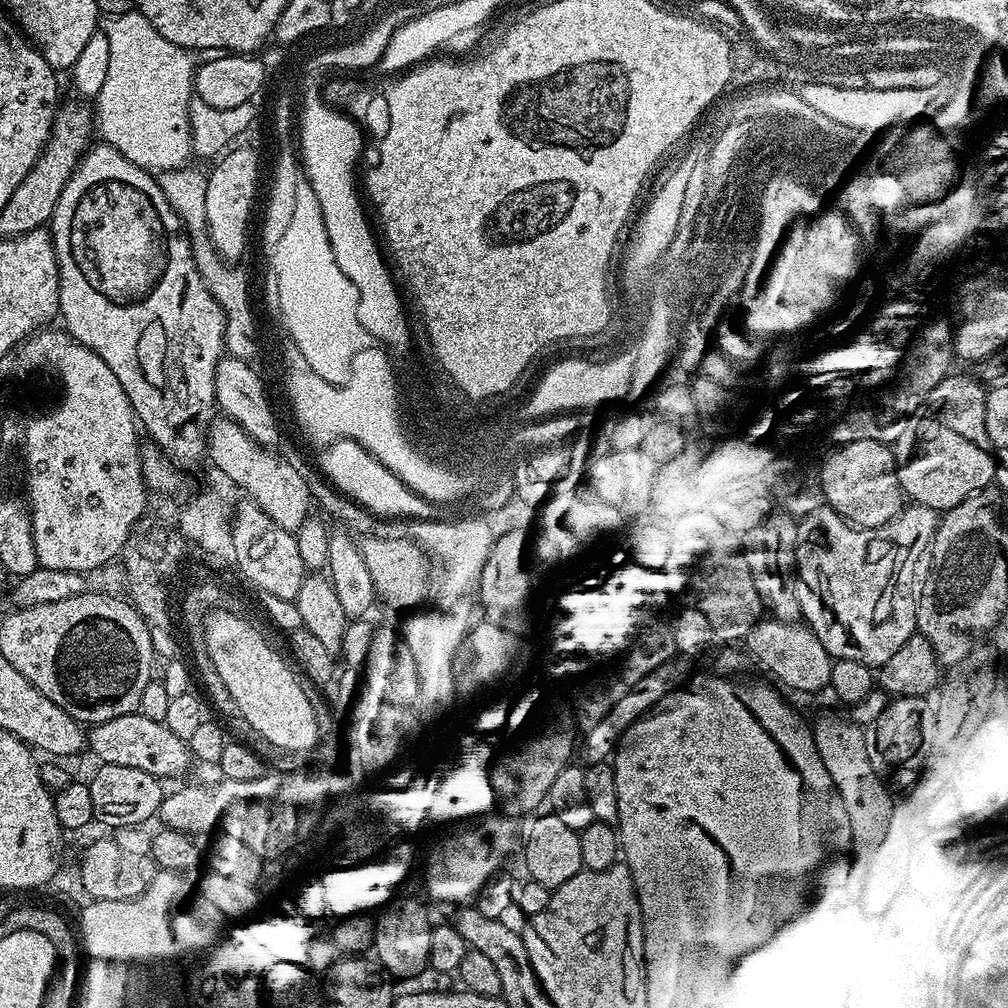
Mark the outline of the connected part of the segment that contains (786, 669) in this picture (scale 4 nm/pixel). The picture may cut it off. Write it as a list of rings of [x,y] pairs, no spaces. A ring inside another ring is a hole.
[[[762,618],[756,625],[749,630],[746,637],[746,652],[752,656],[773,676],[773,681],[781,680],[788,688],[793,688],[796,692],[820,692],[827,689],[830,685],[830,670],[834,663],[834,657],[822,646],[819,638],[813,634],[811,628],[800,622],[787,622],[775,618]]]

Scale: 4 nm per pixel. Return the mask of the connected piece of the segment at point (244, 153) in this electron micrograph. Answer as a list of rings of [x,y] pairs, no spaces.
[[[233,147],[215,161],[216,169],[207,173],[206,190],[207,235],[221,254],[240,252],[248,236],[248,219],[252,216],[252,203],[256,200],[256,187],[260,184],[260,156],[252,148]]]

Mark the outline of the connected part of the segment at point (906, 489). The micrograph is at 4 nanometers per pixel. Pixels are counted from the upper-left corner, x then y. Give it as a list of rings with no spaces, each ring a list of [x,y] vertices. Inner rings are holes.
[[[949,374],[930,390],[924,405],[908,417],[894,451],[900,491],[911,503],[943,514],[966,497],[983,493],[984,487],[995,481],[998,456],[986,434],[987,397],[979,379]]]

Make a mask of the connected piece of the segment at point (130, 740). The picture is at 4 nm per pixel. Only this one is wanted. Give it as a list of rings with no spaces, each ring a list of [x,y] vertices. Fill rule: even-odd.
[[[139,711],[91,725],[86,732],[86,744],[90,752],[92,748],[100,764],[134,766],[134,770],[146,770],[146,774],[157,778],[186,771],[190,761],[185,740],[178,738],[178,734],[170,734],[168,727],[161,721],[141,716]]]

